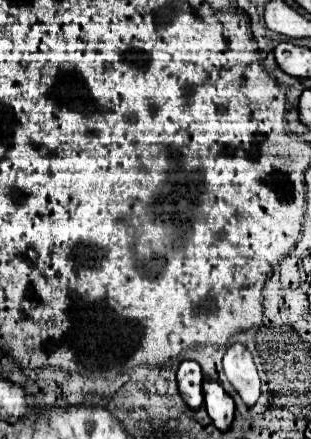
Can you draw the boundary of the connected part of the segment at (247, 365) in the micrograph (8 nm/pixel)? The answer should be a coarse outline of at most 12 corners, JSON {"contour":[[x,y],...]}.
{"contour":[[243,344],[229,346],[223,370],[241,400],[259,400],[259,374]]}

